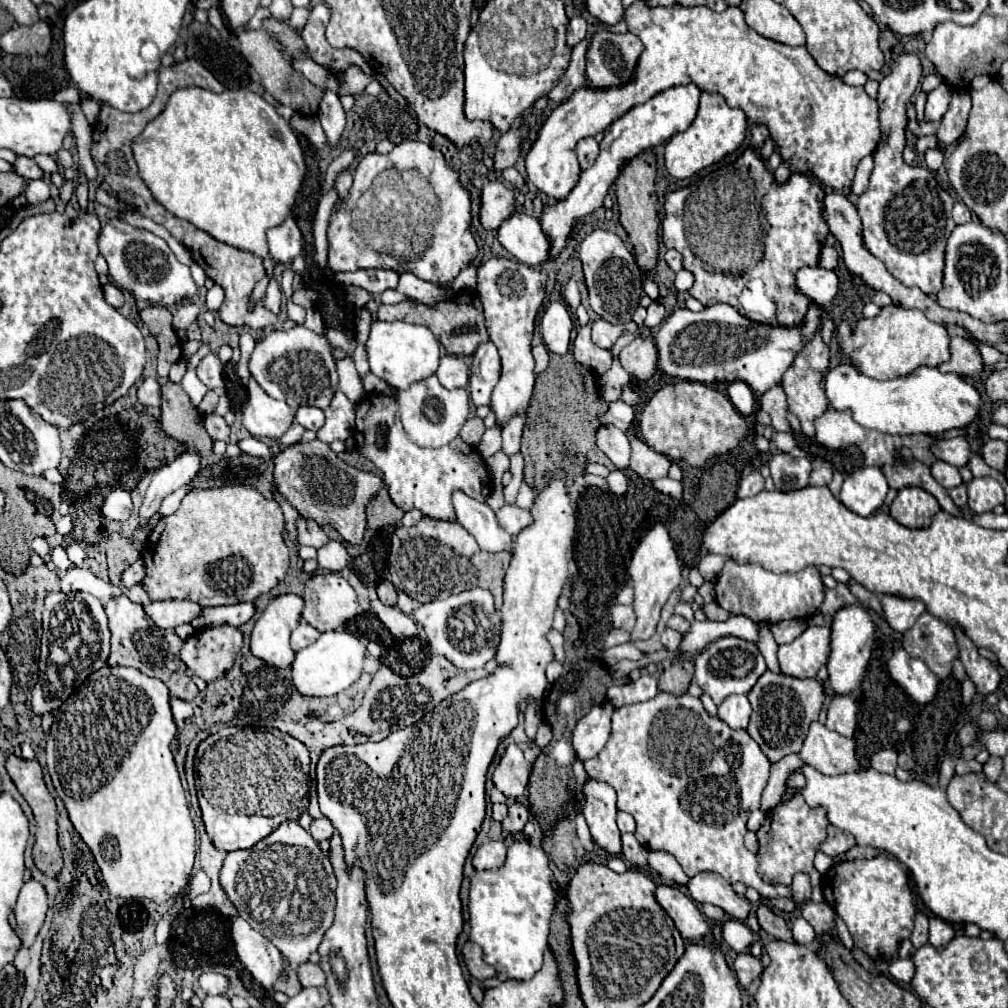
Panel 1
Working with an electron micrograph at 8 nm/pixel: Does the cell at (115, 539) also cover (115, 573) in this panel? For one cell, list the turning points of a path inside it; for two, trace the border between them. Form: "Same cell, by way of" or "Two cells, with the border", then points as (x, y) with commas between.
Same cell, by way of (118, 556)

